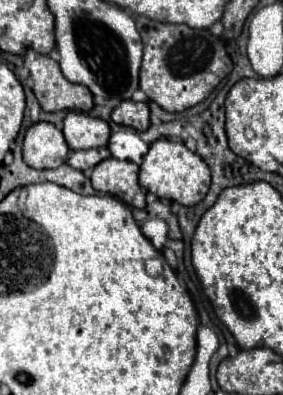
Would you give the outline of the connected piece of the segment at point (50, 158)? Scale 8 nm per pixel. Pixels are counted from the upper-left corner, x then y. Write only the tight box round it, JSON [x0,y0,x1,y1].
[24,122,68,168]

